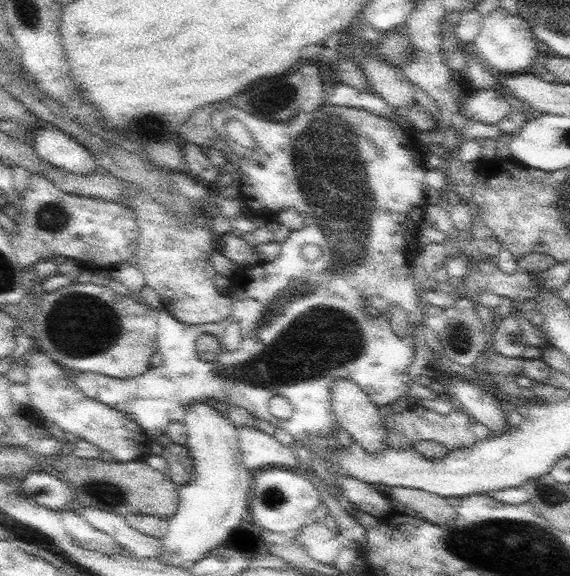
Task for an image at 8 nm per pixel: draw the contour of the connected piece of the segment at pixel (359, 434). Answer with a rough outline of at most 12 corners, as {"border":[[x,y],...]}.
{"border":[[353,380],[333,384],[337,428],[365,452],[387,446],[380,407]]}

